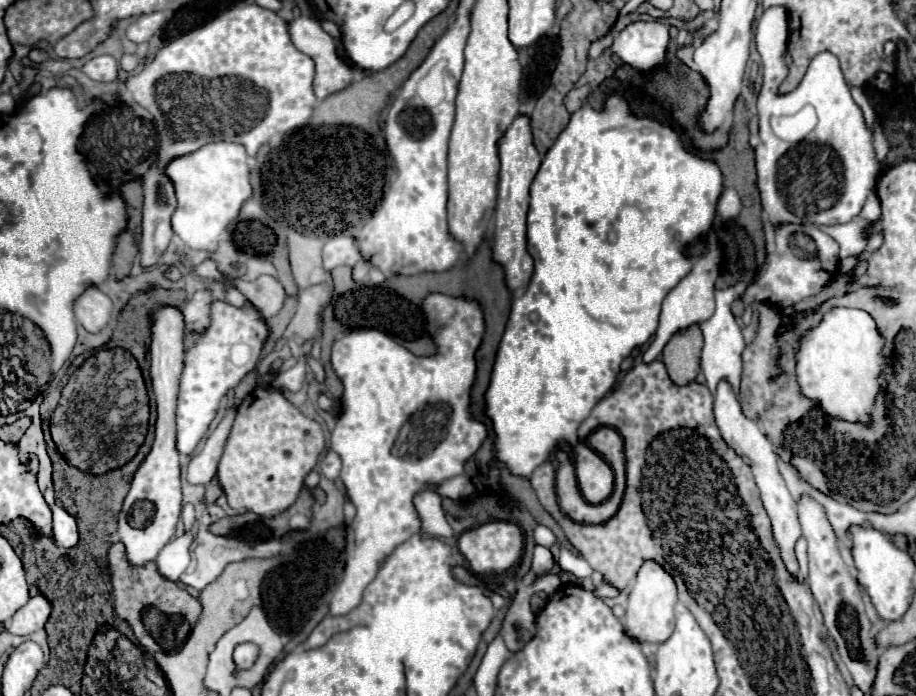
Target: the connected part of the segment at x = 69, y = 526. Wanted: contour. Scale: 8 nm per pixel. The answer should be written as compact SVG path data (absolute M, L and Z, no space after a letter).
M52 487L48 488L43 496L46 503L48 503L48 507L52 509L52 541L58 547L74 547L78 543L76 519L54 503L54 490Z

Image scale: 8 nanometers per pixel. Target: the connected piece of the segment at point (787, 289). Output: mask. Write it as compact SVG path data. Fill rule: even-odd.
M780 225L774 227L776 251L766 259L766 271L758 277L758 303L770 303L774 309L784 309L812 297L824 289L838 273L838 243L820 231L816 225Z

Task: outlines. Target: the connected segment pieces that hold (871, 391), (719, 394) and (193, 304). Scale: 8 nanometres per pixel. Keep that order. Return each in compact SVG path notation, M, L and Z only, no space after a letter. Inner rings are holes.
M832 309L824 315L822 323L806 333L802 339L802 345L796 355L796 373L798 383L802 387L802 393L810 399L820 401L822 409L830 417L846 419L846 421L870 421L870 409L876 399L876 393L882 389L882 337L878 337L874 319L868 313L862 313L860 309Z
M722 379L718 383L718 391L716 391L716 399L714 399L714 415L716 415L716 425L720 427L722 439L746 461L746 465L752 467L756 485L760 489L762 501L764 501L764 509L772 521L772 531L774 531L774 539L780 547L780 555L788 567L788 571L792 573L792 577L798 577L798 563L794 557L794 543L796 539L802 535L800 531L800 521L796 515L796 503L778 471L778 463L776 463L776 453L772 443L768 441L762 425L750 417L746 417L742 413L742 405L740 405L740 397L732 391L732 385Z
M210 289L196 291L194 297L180 309L184 315L184 331L202 333L210 325L210 307L214 303L214 295Z

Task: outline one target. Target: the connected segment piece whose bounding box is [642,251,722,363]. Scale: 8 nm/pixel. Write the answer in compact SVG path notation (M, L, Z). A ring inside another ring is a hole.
M708 251L702 257L698 257L692 271L668 293L668 297L664 299L664 305L662 305L660 327L656 331L656 337L654 337L652 345L646 349L646 353L642 355L644 363L652 363L662 353L662 347L668 343L668 339L678 329L690 327L694 323L702 323L702 321L706 321L706 317L712 317L712 313L714 313L714 283L718 279L720 257L722 257L720 251Z

